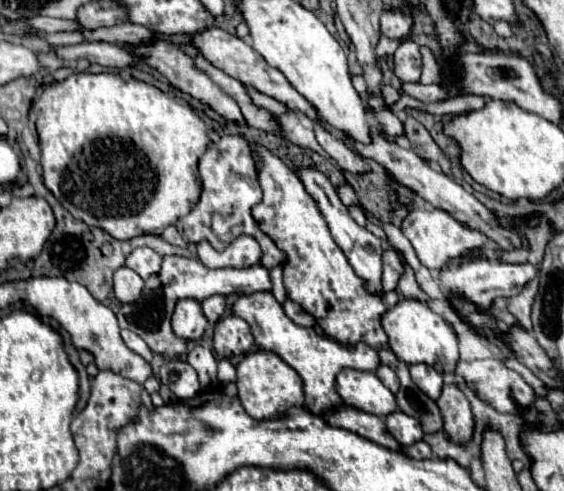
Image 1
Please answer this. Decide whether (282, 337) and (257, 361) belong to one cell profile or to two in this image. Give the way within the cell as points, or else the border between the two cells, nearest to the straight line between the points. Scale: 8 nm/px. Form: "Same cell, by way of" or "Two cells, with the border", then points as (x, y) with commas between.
Two cells, with the border (256, 349), (274, 352), (288, 366), (291, 366), (298, 372), (304, 389), (303, 407)

